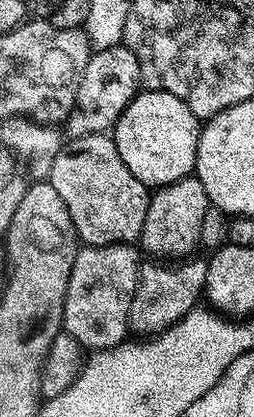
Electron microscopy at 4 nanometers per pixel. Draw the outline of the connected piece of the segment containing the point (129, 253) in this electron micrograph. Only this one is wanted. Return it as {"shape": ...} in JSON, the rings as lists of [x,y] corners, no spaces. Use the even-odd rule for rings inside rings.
{"shape":[[[104,244],[98,248],[85,246],[78,251],[65,295],[63,328],[68,335],[74,336],[86,349],[100,350],[126,343],[127,337],[130,335],[131,302],[135,298],[135,290],[141,281],[143,256],[140,255],[142,256],[142,253],[133,244]]]}

